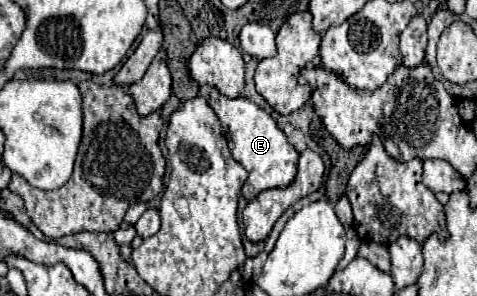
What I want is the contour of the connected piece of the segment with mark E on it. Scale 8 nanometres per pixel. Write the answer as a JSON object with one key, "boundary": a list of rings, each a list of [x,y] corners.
{"boundary":[[[211,88],[209,94],[209,106],[215,110],[217,118],[221,120],[225,138],[229,142],[229,150],[233,158],[249,172],[249,178],[245,180],[241,194],[247,200],[253,200],[261,190],[267,188],[285,188],[293,182],[297,172],[297,150],[287,142],[283,130],[277,128],[277,122],[255,102],[239,96],[239,98],[227,98],[217,88]]]}

